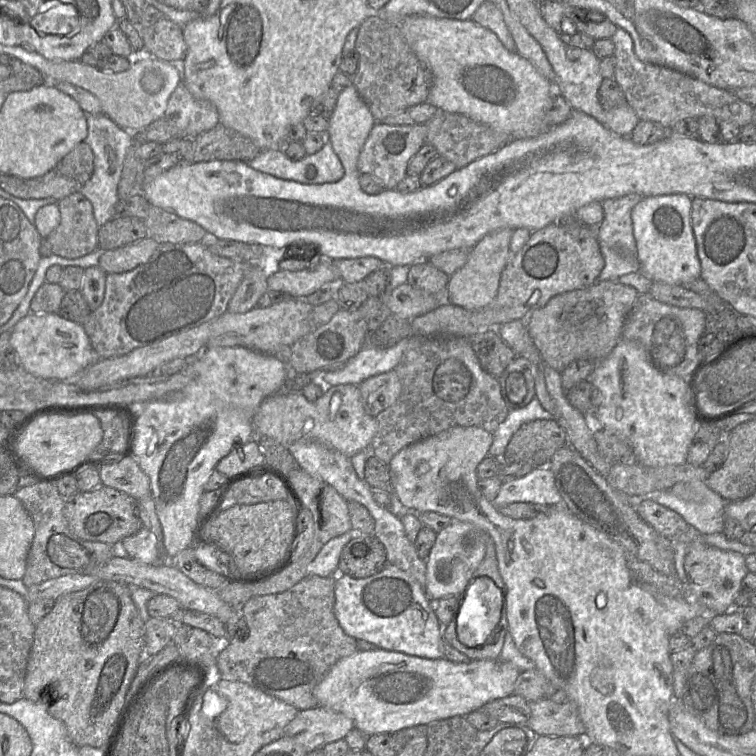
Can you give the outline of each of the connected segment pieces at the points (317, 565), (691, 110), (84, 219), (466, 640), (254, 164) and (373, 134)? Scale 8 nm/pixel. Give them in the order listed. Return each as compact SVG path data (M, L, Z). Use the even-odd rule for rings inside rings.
M351 530L328 541L308 565L307 575L331 577L335 573L338 573L341 551L354 537L357 537L357 533Z
M622 28L611 37L615 50L613 79L621 87L626 103L641 121L651 121L666 129L685 118L699 119L710 116L717 121L726 121L739 127L753 121L753 106L740 100L732 91L719 89L677 70L641 61L634 51L630 34Z
M76 192L60 199L57 205L61 214L60 222L45 238L50 244L52 253L67 259L75 259L98 250L99 226L91 202L81 192Z
M482 576L472 579L461 598L454 621L461 650L468 657L465 646L484 644L498 625L505 594L491 578Z
M329 142L315 154L306 155L301 160L291 160L281 148L263 150L248 164L256 171L301 184L333 183L339 181L345 173Z
M376 122L367 137L358 157L357 168L361 174L370 174L378 179L383 189L395 189L407 175L410 159L423 146L427 135L426 124L390 125Z

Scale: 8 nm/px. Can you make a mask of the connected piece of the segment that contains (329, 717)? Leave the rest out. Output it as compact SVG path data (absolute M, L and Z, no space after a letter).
M316 706L299 710L284 728L283 735L294 738L307 752L311 752L323 749L328 743L345 739L354 727L354 721L344 714Z

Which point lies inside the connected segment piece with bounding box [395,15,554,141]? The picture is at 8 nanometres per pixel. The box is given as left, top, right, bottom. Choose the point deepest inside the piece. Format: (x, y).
(473, 74)

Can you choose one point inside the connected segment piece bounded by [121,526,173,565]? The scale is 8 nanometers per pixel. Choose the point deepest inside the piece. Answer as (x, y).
(143, 546)

